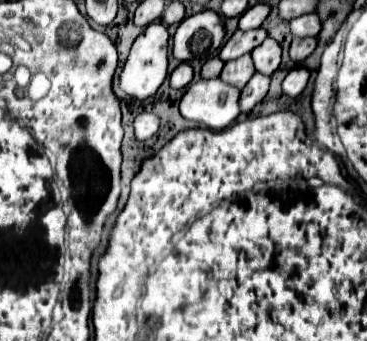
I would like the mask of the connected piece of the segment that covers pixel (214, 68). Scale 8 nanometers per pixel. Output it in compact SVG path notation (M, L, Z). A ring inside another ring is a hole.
M211 57L211 59L203 65L203 69L201 69L201 77L203 77L203 79L219 77L219 73L221 73L223 65L225 65L225 63L223 63L219 57Z

